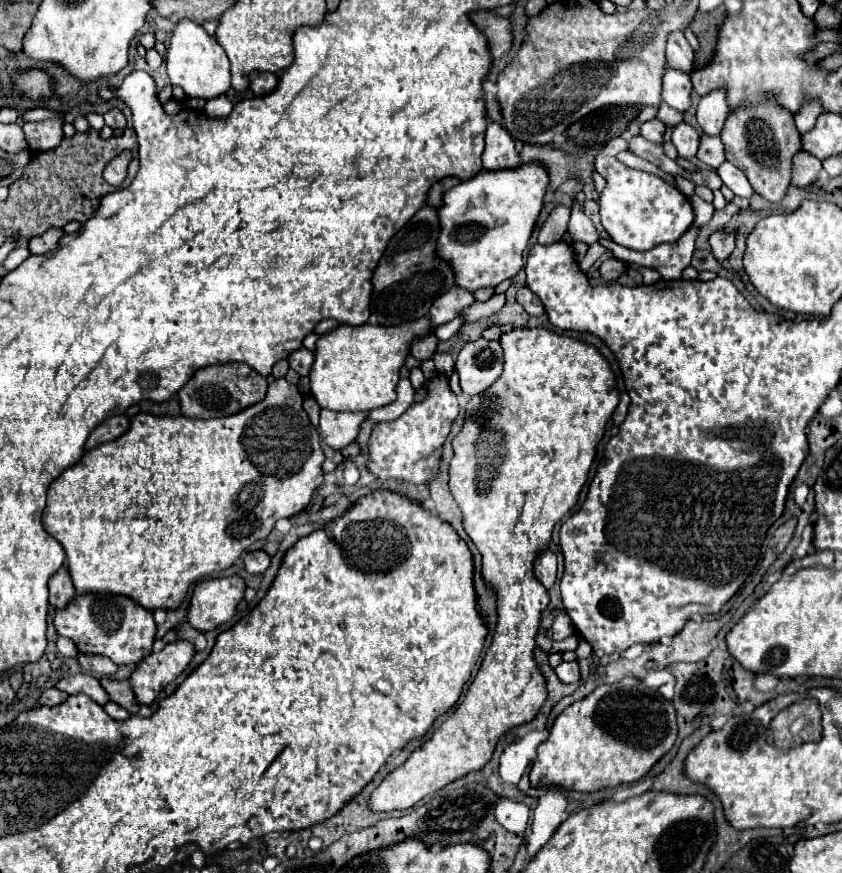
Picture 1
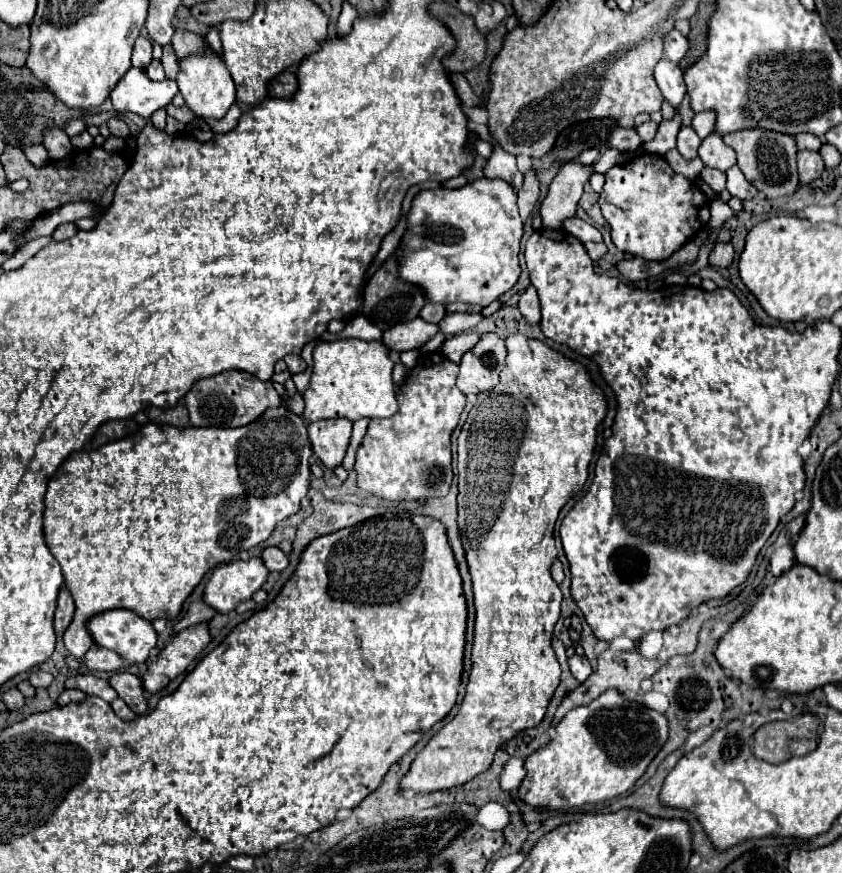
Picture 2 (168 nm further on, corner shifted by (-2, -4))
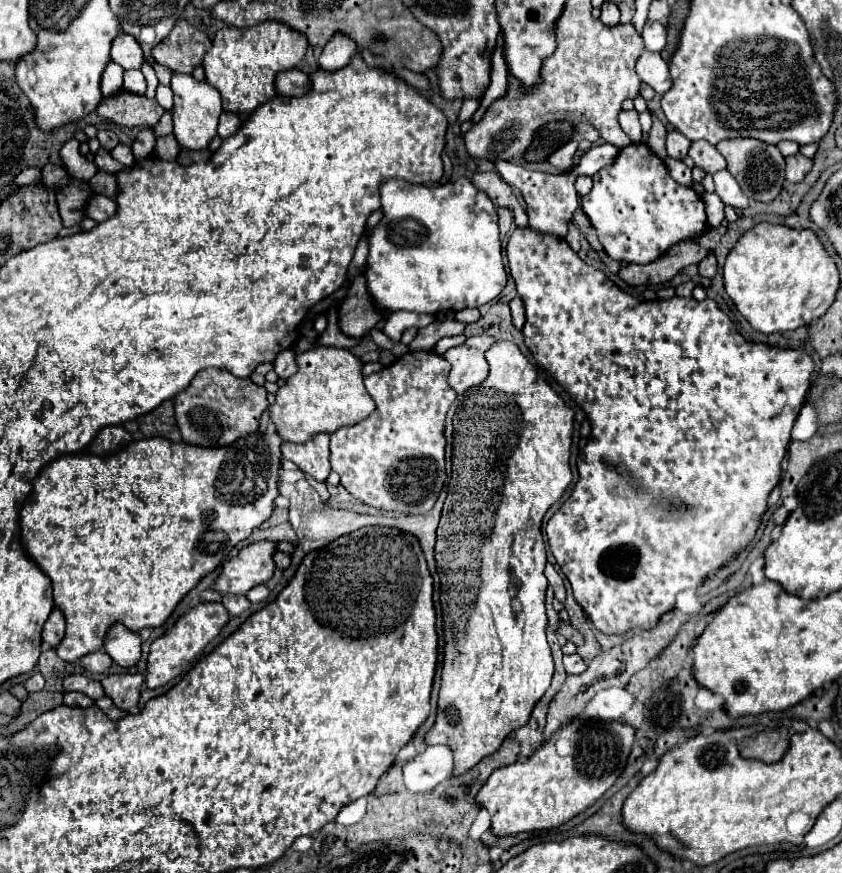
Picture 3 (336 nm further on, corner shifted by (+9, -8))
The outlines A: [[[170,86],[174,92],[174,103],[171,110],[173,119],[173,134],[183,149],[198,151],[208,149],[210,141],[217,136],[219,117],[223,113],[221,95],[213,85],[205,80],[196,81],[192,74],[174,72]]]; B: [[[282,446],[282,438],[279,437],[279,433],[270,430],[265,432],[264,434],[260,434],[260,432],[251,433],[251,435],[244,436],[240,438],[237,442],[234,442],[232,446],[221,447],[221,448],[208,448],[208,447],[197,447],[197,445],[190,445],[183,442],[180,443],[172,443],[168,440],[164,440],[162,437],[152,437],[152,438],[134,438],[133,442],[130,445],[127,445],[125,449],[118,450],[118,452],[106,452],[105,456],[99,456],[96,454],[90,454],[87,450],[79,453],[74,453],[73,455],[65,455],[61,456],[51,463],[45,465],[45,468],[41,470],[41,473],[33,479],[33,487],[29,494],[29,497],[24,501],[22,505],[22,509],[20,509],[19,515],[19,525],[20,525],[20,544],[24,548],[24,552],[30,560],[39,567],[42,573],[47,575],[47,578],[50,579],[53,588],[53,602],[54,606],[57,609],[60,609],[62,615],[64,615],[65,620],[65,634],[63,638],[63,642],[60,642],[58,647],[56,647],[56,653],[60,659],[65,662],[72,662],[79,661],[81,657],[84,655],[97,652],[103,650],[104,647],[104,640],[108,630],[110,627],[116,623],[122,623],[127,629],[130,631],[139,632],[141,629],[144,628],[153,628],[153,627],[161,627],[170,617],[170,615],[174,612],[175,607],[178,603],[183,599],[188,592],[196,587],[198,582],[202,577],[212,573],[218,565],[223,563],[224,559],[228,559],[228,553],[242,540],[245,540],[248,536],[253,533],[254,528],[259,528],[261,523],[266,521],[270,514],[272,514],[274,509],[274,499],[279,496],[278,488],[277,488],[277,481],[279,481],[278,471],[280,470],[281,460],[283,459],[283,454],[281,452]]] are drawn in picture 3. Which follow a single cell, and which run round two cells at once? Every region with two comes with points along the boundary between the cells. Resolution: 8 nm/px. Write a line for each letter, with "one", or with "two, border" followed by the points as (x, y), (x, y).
A: one
B: one

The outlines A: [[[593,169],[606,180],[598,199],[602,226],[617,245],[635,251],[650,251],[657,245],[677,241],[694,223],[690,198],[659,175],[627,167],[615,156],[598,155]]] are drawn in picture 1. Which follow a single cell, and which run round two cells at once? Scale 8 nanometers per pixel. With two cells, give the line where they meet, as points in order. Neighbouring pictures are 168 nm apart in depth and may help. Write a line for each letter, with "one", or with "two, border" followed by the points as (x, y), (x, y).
A: one

